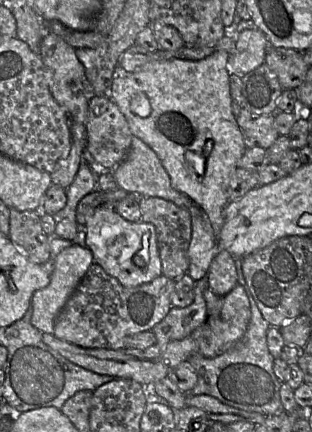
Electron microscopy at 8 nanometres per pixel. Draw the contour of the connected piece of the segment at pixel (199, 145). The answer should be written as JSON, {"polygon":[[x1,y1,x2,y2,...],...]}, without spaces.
{"polygon":[[217,50,201,60,162,60,151,62,145,65,143,69,138,72,123,73,121,70,119,70,119,74,113,79,109,98,117,104,120,111,125,116,133,136,141,139,157,154,170,177,173,188,188,196,203,212,207,214,216,235,218,235,222,229,225,219,225,210,231,202,232,175,237,168,238,161,241,159,247,149,244,143,243,130,239,127,232,109,232,97,230,93,231,70,229,70,228,66,229,58,229,52,225,50]]}

